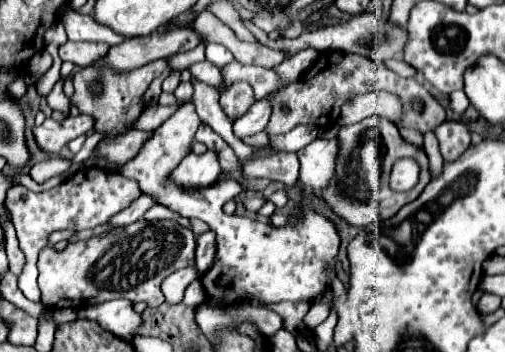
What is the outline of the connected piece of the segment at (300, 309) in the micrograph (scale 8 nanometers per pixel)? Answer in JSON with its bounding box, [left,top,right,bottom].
[267,302,311,336]

